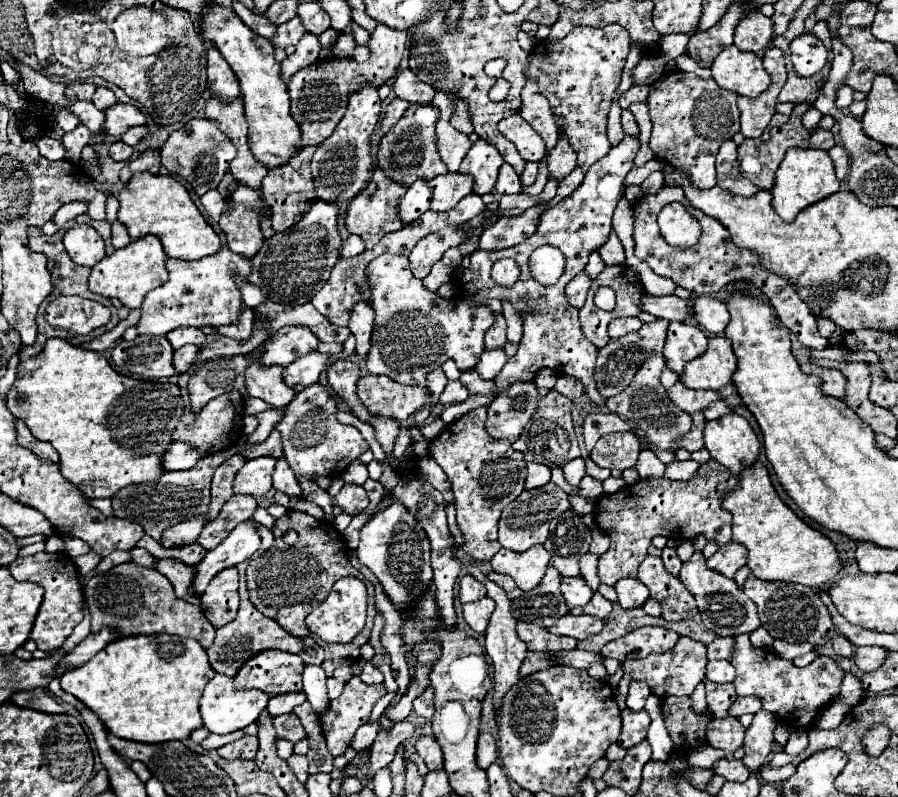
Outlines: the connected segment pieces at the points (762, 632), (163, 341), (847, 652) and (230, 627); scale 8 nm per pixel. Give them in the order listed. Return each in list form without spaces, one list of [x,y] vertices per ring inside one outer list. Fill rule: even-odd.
[[[757,628],[755,632],[749,634],[751,636],[751,642],[753,646],[759,646],[763,650],[771,650],[773,648],[773,638],[769,636],[769,632],[765,628]]]
[[[137,336],[131,342],[123,340],[113,350],[113,362],[125,372],[149,380],[175,376],[173,346],[165,336]]]
[[[835,636],[835,638],[833,638],[833,652],[835,652],[837,656],[851,658],[851,656],[853,656],[853,644],[851,644],[845,636]]]
[[[241,562],[237,564],[237,570],[239,570],[239,596],[241,596],[241,608],[239,608],[239,614],[233,622],[229,622],[227,626],[219,628],[217,630],[217,636],[213,640],[213,646],[205,648],[207,656],[209,656],[209,664],[215,672],[219,674],[225,674],[229,678],[233,678],[237,674],[237,670],[243,666],[245,658],[251,658],[253,654],[259,654],[261,650],[271,650],[271,648],[277,648],[277,650],[283,650],[283,652],[291,652],[291,654],[299,654],[303,658],[303,664],[321,664],[325,660],[323,656],[323,648],[311,638],[303,638],[303,640],[297,640],[295,636],[291,636],[289,632],[285,632],[277,622],[273,622],[271,618],[259,614],[257,608],[253,608],[253,604],[249,602],[249,590],[245,586],[245,568],[247,568],[247,562]],[[305,646],[313,648],[317,652],[315,658],[311,658],[309,654],[305,654]]]

